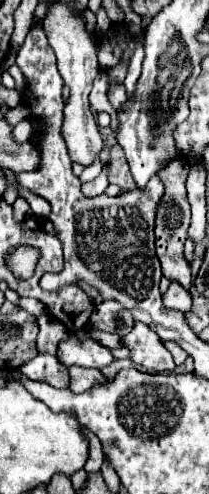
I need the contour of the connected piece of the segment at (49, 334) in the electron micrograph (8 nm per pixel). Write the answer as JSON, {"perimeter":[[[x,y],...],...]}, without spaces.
{"perimeter":[[[49,313],[37,317],[37,325],[39,325],[37,351],[39,351],[39,353],[55,355],[55,345],[59,345],[59,341],[61,341],[63,337],[69,337],[69,329],[60,321],[57,321],[55,317],[51,317]]]}

